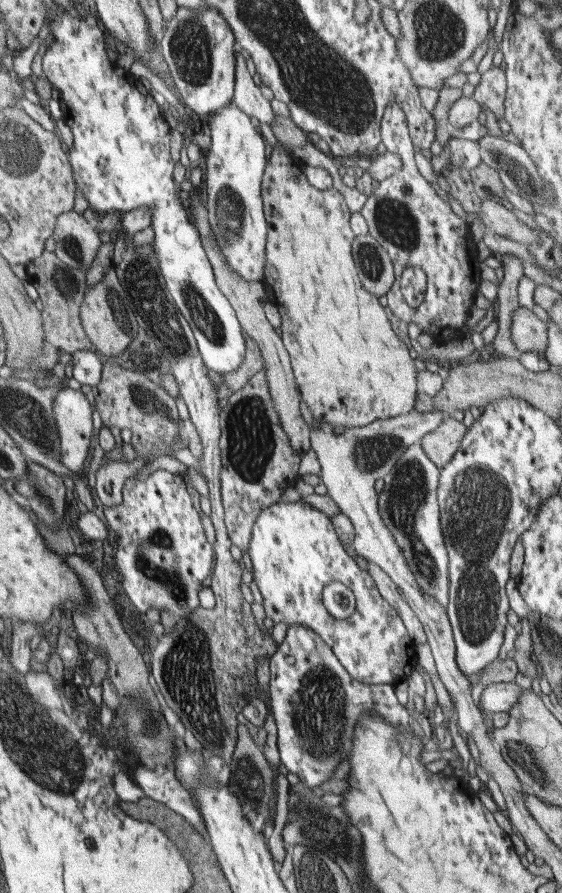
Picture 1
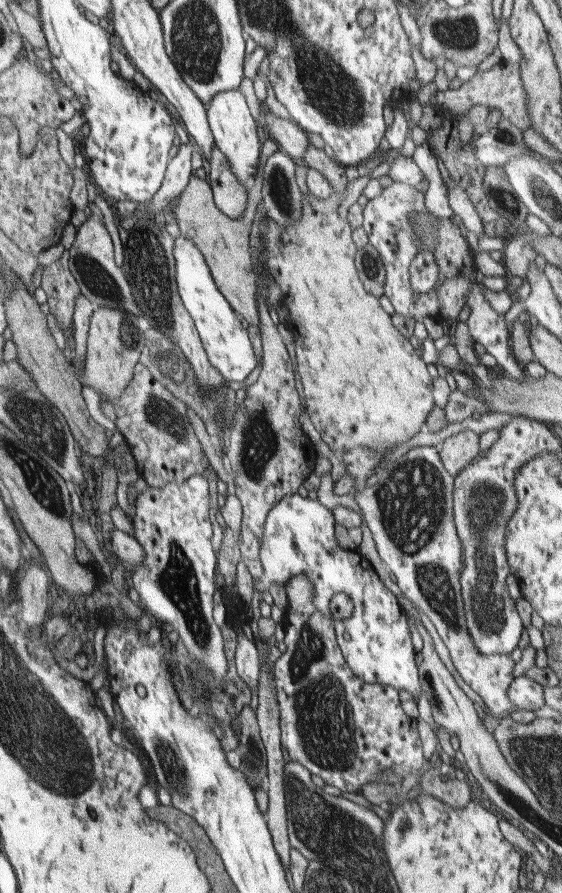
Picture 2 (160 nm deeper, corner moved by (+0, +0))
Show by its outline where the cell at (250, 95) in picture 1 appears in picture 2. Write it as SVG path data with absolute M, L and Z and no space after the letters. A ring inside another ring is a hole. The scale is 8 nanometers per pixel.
M267 106L262 110L268 110L265 117L266 127L270 138L279 145L290 157L298 163L299 158L305 160L305 154L309 147L308 135L295 122L286 121L270 112Z

